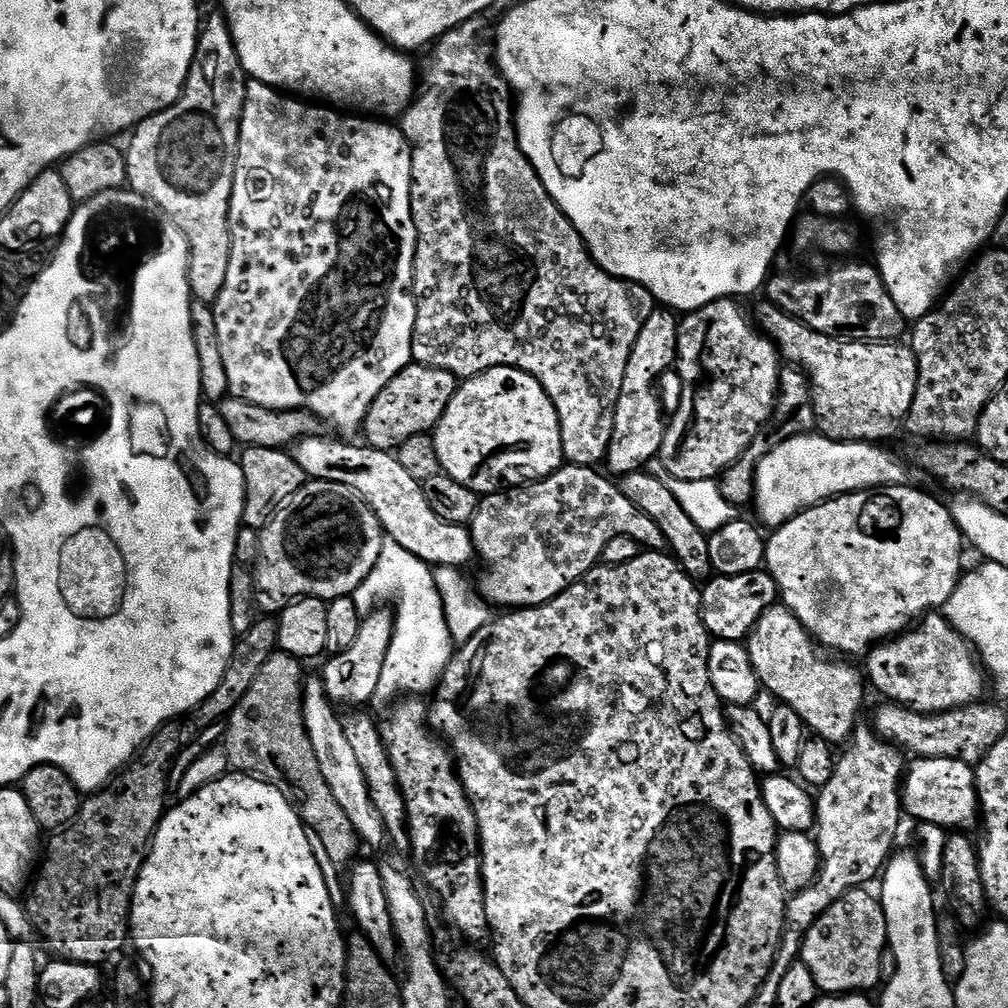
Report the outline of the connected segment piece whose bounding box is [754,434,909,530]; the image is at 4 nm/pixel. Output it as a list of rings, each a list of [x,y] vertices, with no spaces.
[[[819,434],[790,438],[762,458],[756,471],[754,508],[760,511],[769,529],[775,530],[799,512],[836,496],[907,485],[909,480],[903,466],[884,448],[887,447],[872,442],[848,444],[844,440],[831,440]]]

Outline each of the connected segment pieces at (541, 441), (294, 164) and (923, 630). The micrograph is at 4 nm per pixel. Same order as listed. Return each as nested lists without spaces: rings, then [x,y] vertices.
[[[491,368],[481,372],[479,376],[465,379],[457,387],[450,406],[446,406],[446,414],[442,414],[442,418],[436,423],[432,441],[434,446],[438,446],[438,460],[442,462],[443,475],[454,478],[454,482],[462,482],[462,486],[474,490],[477,494],[491,494],[507,489],[509,486],[524,486],[529,482],[544,480],[547,476],[553,476],[565,463],[562,450],[562,430],[558,422],[558,410],[554,410],[554,402],[550,402],[546,390],[542,390],[542,386],[533,376],[517,368]]]
[[[249,79],[246,86],[246,102],[244,113],[240,119],[240,149],[236,155],[236,177],[232,187],[230,198],[230,210],[228,211],[228,229],[230,230],[230,267],[226,270],[226,286],[222,286],[222,294],[218,294],[215,304],[212,305],[214,314],[214,326],[218,326],[218,346],[222,358],[223,379],[226,388],[233,396],[240,400],[250,402],[254,406],[262,406],[266,410],[278,410],[279,412],[311,412],[325,425],[333,424],[344,432],[352,432],[363,429],[364,419],[378,394],[382,394],[384,387],[410,363],[412,359],[412,339],[414,338],[414,322],[416,321],[416,294],[412,290],[414,278],[414,258],[416,257],[416,227],[412,217],[412,148],[408,145],[408,139],[399,127],[392,122],[385,122],[380,118],[369,118],[364,114],[349,114],[344,110],[337,110],[332,106],[321,106],[316,102],[305,102],[300,98],[293,98],[277,89],[263,84],[257,80]]]
[[[943,614],[925,615],[919,623],[901,632],[899,636],[875,645],[867,653],[867,683],[871,687],[873,684],[885,696],[885,701],[900,704],[903,708],[912,708],[915,712],[949,712],[955,708],[965,708],[968,704],[981,703],[985,699],[986,673],[978,663],[968,641],[949,624]]]

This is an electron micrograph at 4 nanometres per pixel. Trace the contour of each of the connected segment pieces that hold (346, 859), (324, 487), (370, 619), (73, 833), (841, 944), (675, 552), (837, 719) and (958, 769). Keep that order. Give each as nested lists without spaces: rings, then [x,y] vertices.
[[[276,651],[266,666],[262,666],[242,702],[228,716],[222,747],[228,753],[229,765],[237,773],[266,781],[288,799],[305,828],[318,834],[330,862],[334,862],[337,870],[344,870],[361,855],[362,841],[354,830],[354,822],[346,818],[346,810],[338,806],[338,798],[334,798],[314,755],[304,721],[304,668],[290,654]]]
[[[308,480],[304,487],[301,488],[299,496],[295,497],[291,502],[284,505],[275,518],[268,523],[267,528],[259,533],[260,538],[260,557],[259,563],[254,568],[256,578],[256,602],[261,609],[264,608],[265,613],[272,614],[284,607],[285,604],[300,599],[301,596],[313,596],[319,600],[333,601],[343,596],[352,596],[360,586],[368,579],[371,571],[374,570],[379,562],[379,555],[382,554],[383,542],[386,533],[380,527],[380,520],[374,514],[374,510],[370,510],[370,506],[363,498],[354,490],[350,490],[346,486],[342,486],[338,482],[322,482],[321,480]]]
[[[375,610],[371,615],[363,617],[360,621],[358,638],[350,650],[342,650],[342,654],[331,657],[322,671],[324,689],[333,704],[343,706],[349,704],[349,709],[356,710],[359,704],[371,705],[378,689],[378,678],[381,677],[382,666],[388,656],[392,644],[392,636],[395,634],[396,621],[390,611]]]
[[[172,726],[159,728],[140,749],[136,759],[108,787],[89,795],[81,803],[76,819],[59,834],[53,835],[56,837],[49,844],[47,841],[34,883],[27,893],[26,909],[39,939],[48,943],[53,957],[100,966],[107,956],[114,955],[124,943],[129,943],[132,895],[144,859],[152,847],[152,836],[169,807],[170,770],[182,747],[180,736],[174,729]]]
[[[864,888],[847,892],[810,930],[800,951],[800,960],[814,974],[814,982],[821,993],[834,996],[868,994],[871,988],[879,989],[884,971],[882,958],[888,948],[886,914],[875,895]]]
[[[645,470],[623,477],[619,481],[622,494],[626,494],[626,498],[630,498],[630,502],[634,502],[634,506],[638,506],[638,510],[642,510],[642,514],[654,518],[658,530],[662,530],[665,545],[691,580],[697,582],[711,580],[714,573],[710,562],[709,533],[694,526],[694,518],[690,518],[690,514],[686,514],[686,510],[682,510],[682,502],[678,502],[678,498],[674,498],[674,494],[670,494],[670,486],[666,486],[659,475],[651,476],[650,473],[651,471]]]
[[[777,606],[766,610],[749,634],[746,647],[756,676],[760,679],[761,689],[768,691],[769,688],[779,703],[790,706],[790,710],[802,718],[805,729],[821,736],[833,746],[839,746],[855,733],[858,727],[856,715],[864,704],[866,689],[861,669],[859,672],[848,665],[851,663],[821,654],[812,635],[790,609]]]
[[[916,758],[907,765],[902,781],[902,808],[921,825],[935,824],[945,830],[968,830],[980,816],[973,765],[954,758]]]

